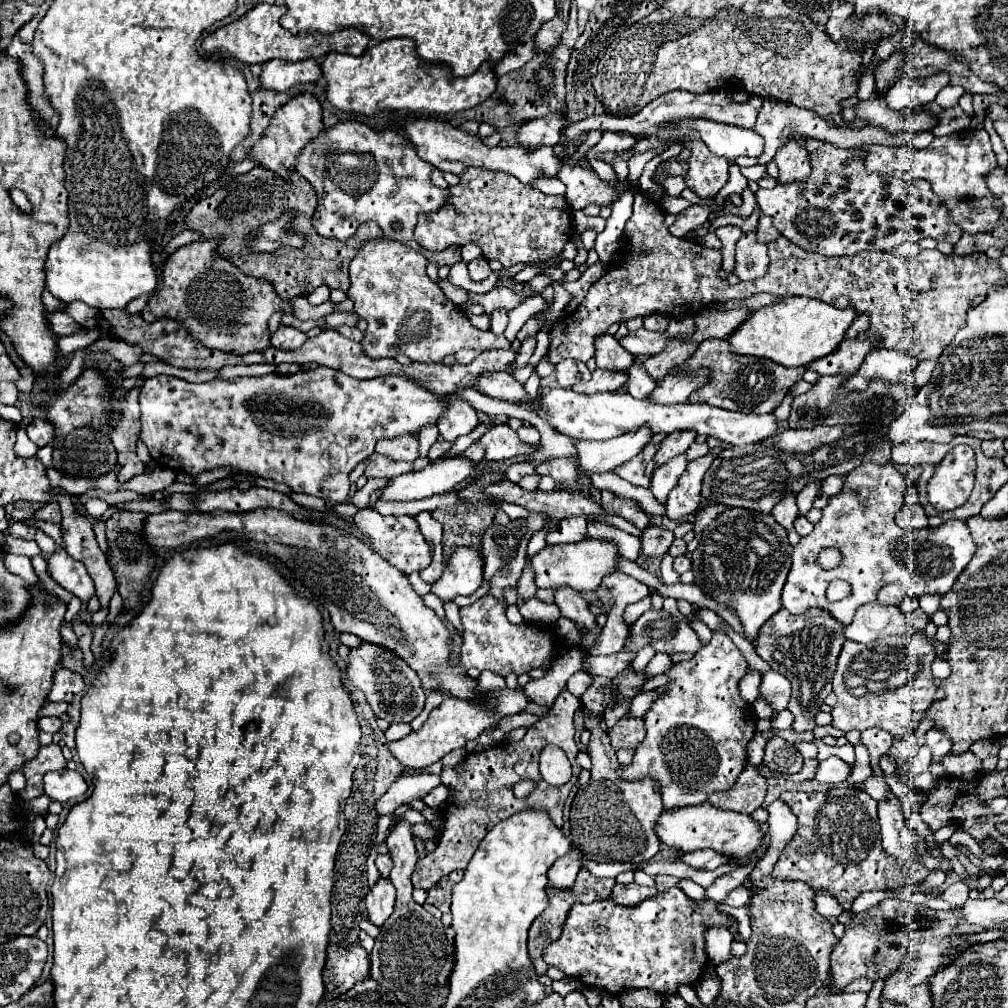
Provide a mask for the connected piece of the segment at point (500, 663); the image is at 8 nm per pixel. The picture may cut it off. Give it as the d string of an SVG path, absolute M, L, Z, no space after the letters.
M491 594L479 598L477 602L461 608L461 622L463 622L463 646L461 646L461 664L465 668L479 668L491 670L501 676L507 674L525 674L533 668L549 670L555 656L559 654L559 638L555 630L539 624L511 624L505 616L505 604L493 598Z

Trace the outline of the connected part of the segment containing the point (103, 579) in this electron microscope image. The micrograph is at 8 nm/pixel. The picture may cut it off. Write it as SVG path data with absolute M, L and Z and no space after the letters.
M61 490L59 496L59 506L61 506L61 530L63 530L63 540L65 540L65 550L75 558L85 564L89 570L89 576L95 582L97 596L101 600L101 606L107 606L113 592L115 592L115 576L107 564L105 554L95 542L93 526L85 516L79 516L75 512L75 506L71 502L71 496Z

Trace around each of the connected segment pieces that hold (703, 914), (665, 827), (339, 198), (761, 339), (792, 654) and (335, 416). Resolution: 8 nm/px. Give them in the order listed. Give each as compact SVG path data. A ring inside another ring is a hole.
M679 888L633 908L617 906L613 900L575 904L559 942L545 948L543 960L557 966L565 976L579 978L589 988L601 988L611 996L631 988L649 988L661 996L671 996L677 994L679 984L695 984L701 978L707 964L703 938L707 926L727 926L737 936L737 922L717 912L715 906L715 902L705 902L701 908Z
M703 802L699 806L683 806L683 808L671 808L663 810L655 824L655 834L663 844L669 848L681 850L681 852L693 852L693 850L705 850L711 848L719 854L727 854L731 858L751 858L753 852L761 846L761 826L751 820L747 814L735 814L729 810L719 810L709 806L709 802Z
M355 120L339 122L325 128L301 150L295 170L317 192L319 202L313 214L313 228L317 234L347 240L357 232L359 224L375 220L383 230L383 236L423 252L427 260L435 260L439 266L453 266L461 260L461 246L451 246L443 252L427 252L413 238L417 218L441 210L449 200L449 190L441 190L431 182L433 166L415 154L415 148L405 142L401 132L373 130ZM397 222L401 224L399 228L395 228Z
M787 296L783 302L777 302L753 312L751 318L743 322L733 336L729 336L729 342L735 354L769 358L787 368L809 366L811 362L839 348L839 344L845 340L847 328L855 318L857 318L857 312L853 308L839 310L815 298Z
M781 608L761 626L753 648L775 672L791 682L793 692L787 710L795 718L791 726L795 732L811 732L815 728L815 716L825 704L825 696L831 692L831 678L843 642L843 626L823 610L809 610L809 614L795 616Z
M319 366L295 374L267 374L259 378L215 378L205 384L191 384L173 376L155 376L145 380L141 396L141 434L139 438L149 448L149 454L161 466L183 474L199 474L221 466L231 466L241 472L255 472L261 478L285 482L293 492L311 494L333 504L347 502L349 474L355 466L369 458L377 438L395 438L399 434L417 434L423 426L435 424L445 410L441 396L423 390L407 378L371 378L357 380ZM283 420L291 420L291 436L285 434Z

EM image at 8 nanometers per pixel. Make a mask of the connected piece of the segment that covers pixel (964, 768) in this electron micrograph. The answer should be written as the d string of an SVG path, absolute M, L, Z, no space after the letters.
M969 750L963 754L947 754L941 758L941 764L955 778L975 778L975 774L981 774L981 760Z

